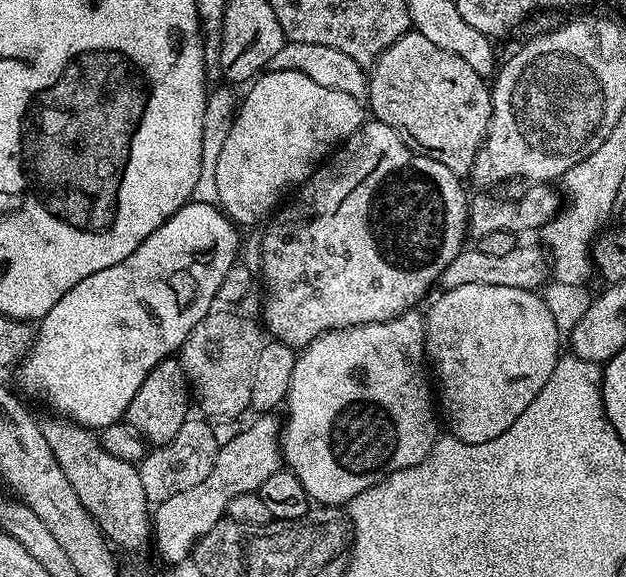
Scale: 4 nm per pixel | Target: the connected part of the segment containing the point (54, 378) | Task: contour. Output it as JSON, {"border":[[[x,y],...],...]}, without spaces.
{"border":[[[192,201],[181,209],[177,209],[177,213],[173,213],[173,217],[169,217],[153,234],[145,237],[143,244],[133,253],[129,253],[129,257],[125,257],[125,261],[117,261],[117,265],[109,265],[109,269],[101,269],[101,273],[93,273],[89,277],[85,277],[85,281],[77,281],[77,285],[73,285],[73,289],[69,289],[69,293],[65,293],[65,297],[61,297],[61,301],[57,301],[57,305],[53,305],[53,309],[49,309],[49,313],[41,320],[34,332],[30,351],[17,367],[17,372],[19,371],[20,377],[23,378],[24,385],[29,390],[44,395],[59,410],[56,412],[60,416],[71,419],[82,427],[102,429],[110,423],[120,422],[127,414],[129,401],[133,401],[133,393],[137,393],[137,389],[141,389],[141,381],[145,381],[145,377],[149,377],[149,373],[159,362],[174,356],[183,346],[192,329],[216,306],[221,281],[225,277],[225,273],[229,273],[231,266],[240,258],[239,231],[240,228],[232,223],[216,204]]]}

